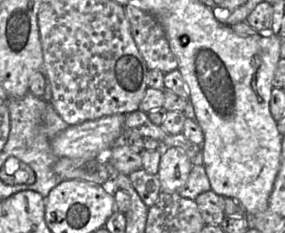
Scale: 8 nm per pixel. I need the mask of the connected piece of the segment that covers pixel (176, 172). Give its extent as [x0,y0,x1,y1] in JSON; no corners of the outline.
[157,147,193,193]

